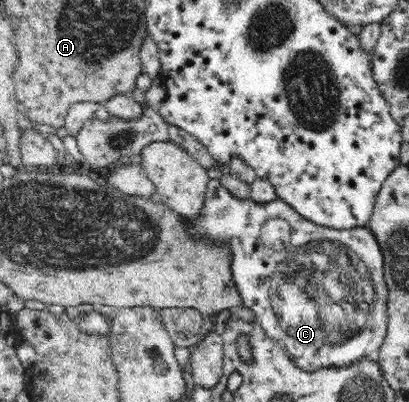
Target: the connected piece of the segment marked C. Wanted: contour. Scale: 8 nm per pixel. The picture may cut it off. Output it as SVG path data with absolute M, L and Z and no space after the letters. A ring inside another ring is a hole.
M211 179L207 185L204 207L195 220L190 220L189 233L195 237L223 241L230 246L233 280L242 296L243 305L254 311L254 321L259 322L268 338L275 340L299 369L316 373L320 369L342 369L349 367L352 361L374 361L379 357L387 333L388 288L383 276L382 252L368 226L339 230L316 225L300 216L285 201L276 199L259 204L252 198L238 199L224 188L221 180ZM274 217L286 219L292 227L292 247L280 265L276 265L276 257L270 249L256 245L260 227Z

